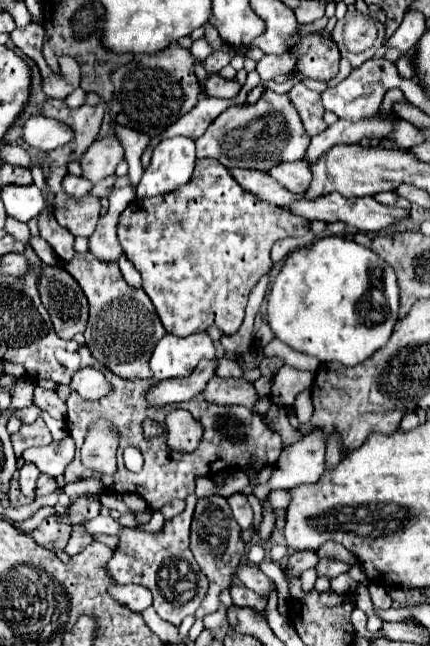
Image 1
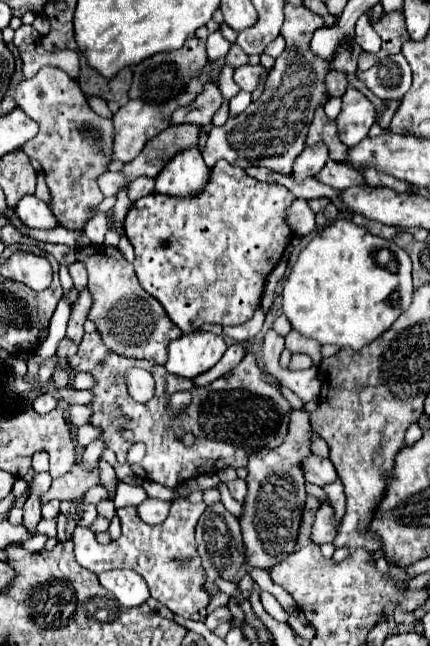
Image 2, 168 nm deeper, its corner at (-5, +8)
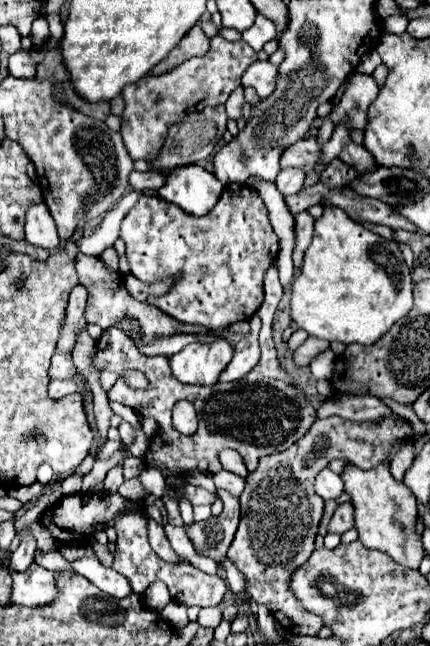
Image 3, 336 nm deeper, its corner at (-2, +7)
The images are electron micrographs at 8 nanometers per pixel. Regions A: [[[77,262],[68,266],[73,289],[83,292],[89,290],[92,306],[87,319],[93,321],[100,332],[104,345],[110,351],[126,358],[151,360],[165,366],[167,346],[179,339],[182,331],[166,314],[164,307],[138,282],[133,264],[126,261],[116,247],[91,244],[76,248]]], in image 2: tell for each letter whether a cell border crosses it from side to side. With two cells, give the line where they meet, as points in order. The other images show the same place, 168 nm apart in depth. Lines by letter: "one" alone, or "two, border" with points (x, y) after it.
A: two, border (77, 262), (80, 262), (85, 267), (88, 280), (87, 289)

